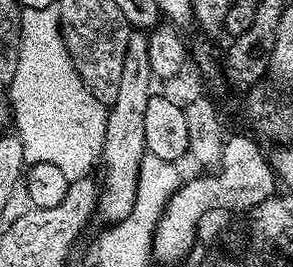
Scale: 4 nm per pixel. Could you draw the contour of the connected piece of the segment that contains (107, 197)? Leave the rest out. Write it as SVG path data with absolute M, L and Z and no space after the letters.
M130 32L127 39L127 55L123 59L123 75L119 82L119 95L108 106L105 118L105 142L101 148L100 164L105 164L105 191L99 197L100 212L112 219L124 219L137 202L137 184L141 170L141 158L145 156L143 119L147 115L147 103L155 95L155 78L149 58L149 38L144 32Z

